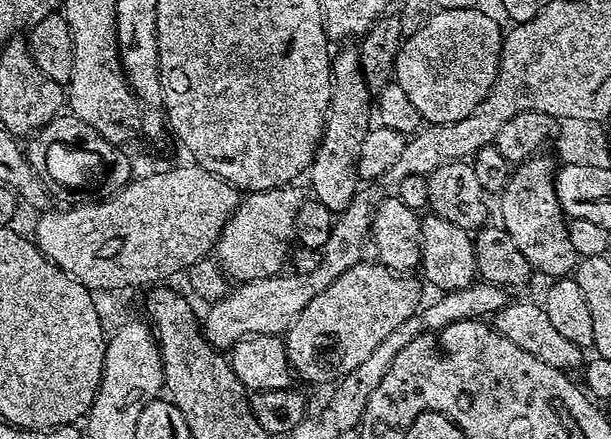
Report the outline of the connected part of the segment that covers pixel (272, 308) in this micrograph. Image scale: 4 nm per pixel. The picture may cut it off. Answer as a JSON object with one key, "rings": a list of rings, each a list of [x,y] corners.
{"rings":[[[355,195],[349,206],[343,212],[337,213],[332,234],[321,248],[319,265],[313,272],[300,273],[294,270],[290,272],[291,276],[279,274],[259,280],[247,280],[231,287],[225,296],[213,301],[206,312],[206,320],[204,316],[201,321],[207,342],[213,348],[230,350],[247,336],[282,336],[289,332],[304,308],[317,295],[323,294],[346,270],[364,260],[362,251],[366,244],[368,248],[375,201],[362,195]]]}

